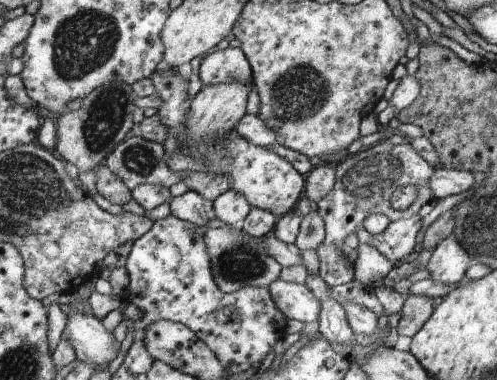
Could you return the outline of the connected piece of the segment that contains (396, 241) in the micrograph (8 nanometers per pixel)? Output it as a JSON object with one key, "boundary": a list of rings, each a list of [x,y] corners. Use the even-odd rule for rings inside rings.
{"boundary":[[[418,214],[406,215],[403,219],[390,222],[387,228],[371,239],[371,247],[379,249],[393,263],[394,267],[402,265],[417,247],[417,235],[423,227]]]}

